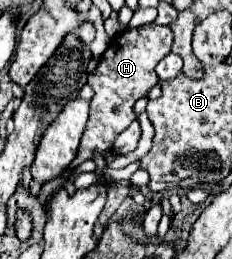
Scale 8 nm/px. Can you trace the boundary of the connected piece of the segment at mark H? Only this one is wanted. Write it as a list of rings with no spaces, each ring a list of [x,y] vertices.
[[[151,22],[139,28],[127,28],[123,34],[109,42],[109,48],[99,60],[97,72],[93,76],[89,74],[87,78],[87,84],[93,88],[95,96],[91,100],[89,122],[81,138],[81,150],[77,152],[77,162],[73,164],[73,170],[87,158],[93,158],[93,150],[99,150],[101,154],[109,150],[117,134],[129,128],[129,124],[135,120],[135,100],[145,96],[159,82],[155,67],[165,54],[171,52],[171,40],[173,32],[169,26],[159,26]]]

